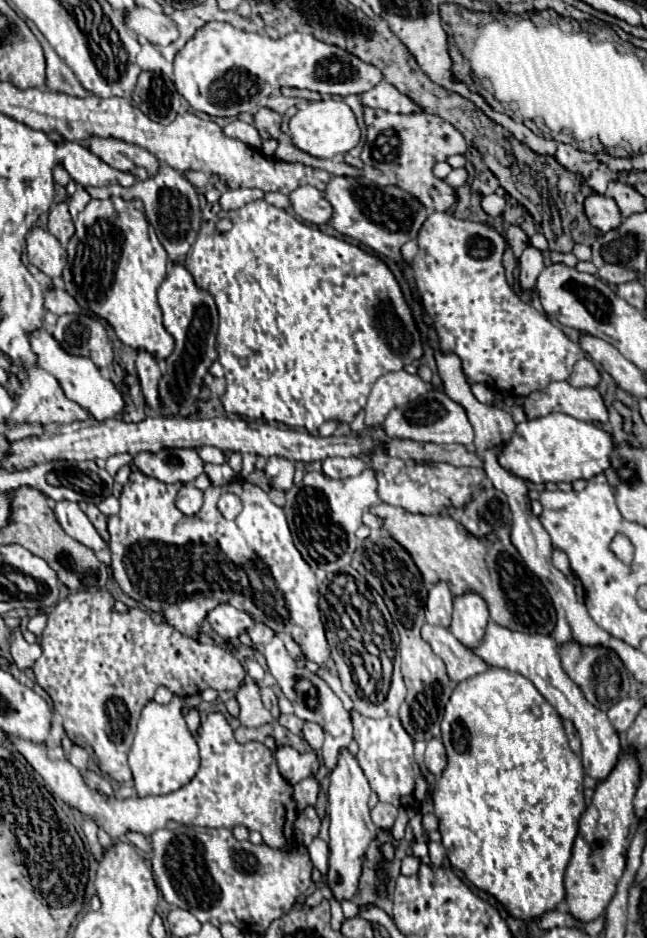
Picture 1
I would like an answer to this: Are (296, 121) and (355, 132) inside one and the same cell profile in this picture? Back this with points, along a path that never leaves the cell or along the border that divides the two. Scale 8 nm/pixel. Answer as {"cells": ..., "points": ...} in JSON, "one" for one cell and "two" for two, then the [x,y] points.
{"cells":"one","points":[[304,119]]}

